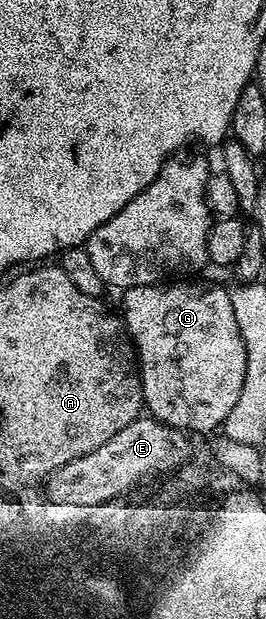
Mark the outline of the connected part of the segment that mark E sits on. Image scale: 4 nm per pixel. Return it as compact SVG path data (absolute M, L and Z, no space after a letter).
M153 417L136 419L126 429L114 433L106 445L98 445L94 453L78 457L51 476L51 501L73 505L98 505L111 499L119 499L129 494L131 487L139 485L151 475L172 473L190 455L189 436L183 430L168 427Z

